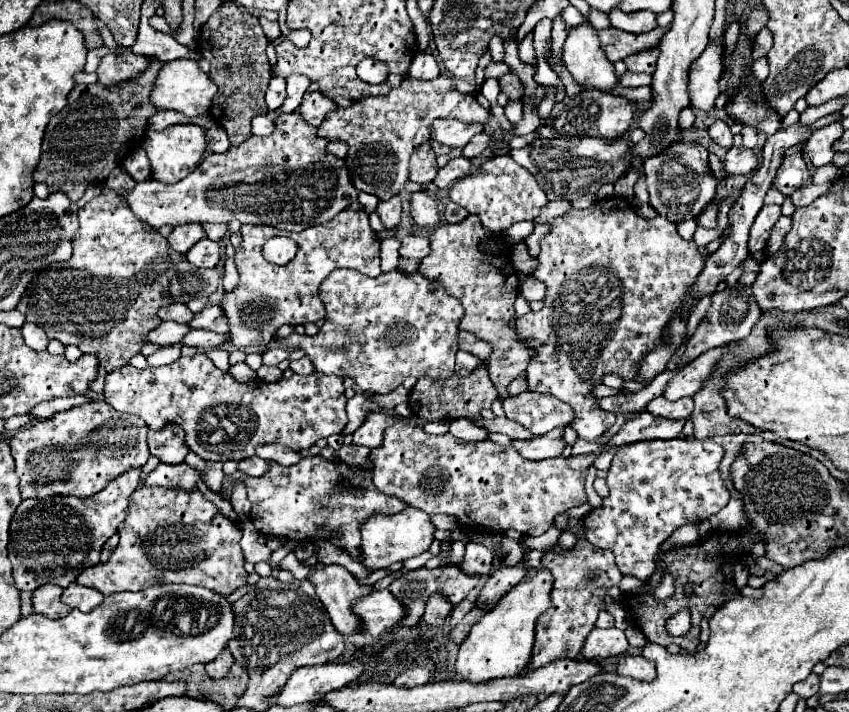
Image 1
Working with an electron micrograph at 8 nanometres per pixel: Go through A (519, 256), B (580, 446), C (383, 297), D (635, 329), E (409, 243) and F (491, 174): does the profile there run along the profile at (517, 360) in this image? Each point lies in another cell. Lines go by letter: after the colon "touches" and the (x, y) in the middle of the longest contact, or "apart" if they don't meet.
A: touches (512, 263)
B: apart
C: touches (446, 293)
D: touches (528, 345)
E: touches (429, 247)
F: touches (482, 223)

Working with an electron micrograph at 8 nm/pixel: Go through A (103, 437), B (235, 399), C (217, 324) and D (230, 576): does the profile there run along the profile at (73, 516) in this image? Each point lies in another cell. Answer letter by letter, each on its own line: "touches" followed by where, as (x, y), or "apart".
A: touches (83, 497)
B: apart
C: apart
D: touches (127, 507)

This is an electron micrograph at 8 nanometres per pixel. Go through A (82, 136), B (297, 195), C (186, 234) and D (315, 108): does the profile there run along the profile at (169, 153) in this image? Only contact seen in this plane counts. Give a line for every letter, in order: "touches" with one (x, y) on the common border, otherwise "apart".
A: touches (143, 137)
B: touches (183, 177)
C: apart
D: apart

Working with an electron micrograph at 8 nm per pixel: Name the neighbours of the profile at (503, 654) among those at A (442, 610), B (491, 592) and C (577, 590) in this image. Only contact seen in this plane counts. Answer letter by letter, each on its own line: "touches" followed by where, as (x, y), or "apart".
A: apart
B: touches (507, 591)
C: touches (540, 615)

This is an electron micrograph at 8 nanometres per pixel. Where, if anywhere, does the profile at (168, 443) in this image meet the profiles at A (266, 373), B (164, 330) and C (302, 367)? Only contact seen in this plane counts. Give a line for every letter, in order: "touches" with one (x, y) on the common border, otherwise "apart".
A: apart
B: apart
C: apart

